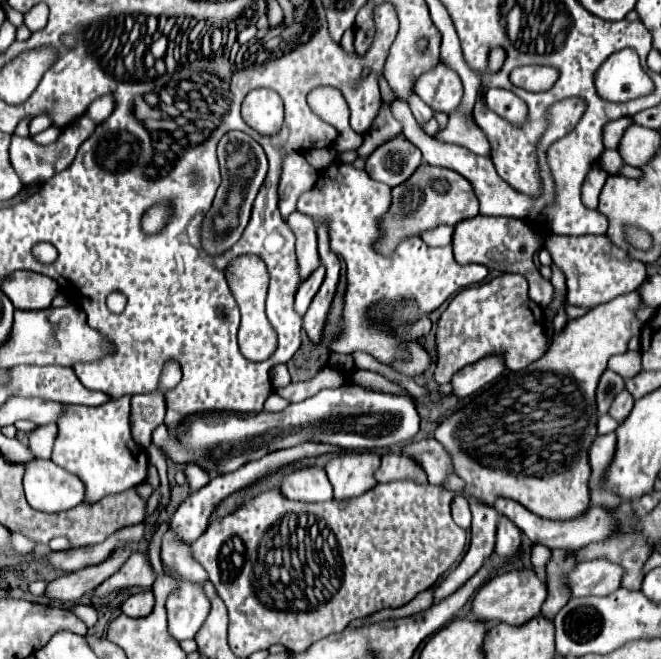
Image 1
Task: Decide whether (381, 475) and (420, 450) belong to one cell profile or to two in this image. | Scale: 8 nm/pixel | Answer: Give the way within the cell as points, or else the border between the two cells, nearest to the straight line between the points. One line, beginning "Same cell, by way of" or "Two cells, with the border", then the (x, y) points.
Two cells, with the border (400, 450), (402, 454), (406, 454), (406, 456), (409, 456), (412, 460), (416, 461), (416, 464), (421, 466), (421, 469), (427, 474), (428, 484)

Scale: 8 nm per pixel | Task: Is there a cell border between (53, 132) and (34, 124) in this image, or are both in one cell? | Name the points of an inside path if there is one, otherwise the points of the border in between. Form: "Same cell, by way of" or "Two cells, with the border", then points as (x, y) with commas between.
Two cells, with the border (31, 136), (37, 135), (37, 133), (41, 133), (41, 131), (46, 131), (49, 127), (51, 127), (52, 124)

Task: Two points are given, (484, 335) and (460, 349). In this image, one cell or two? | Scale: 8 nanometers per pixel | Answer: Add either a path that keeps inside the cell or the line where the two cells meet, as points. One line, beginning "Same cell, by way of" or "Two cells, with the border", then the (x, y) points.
Same cell, by way of (481, 348)

